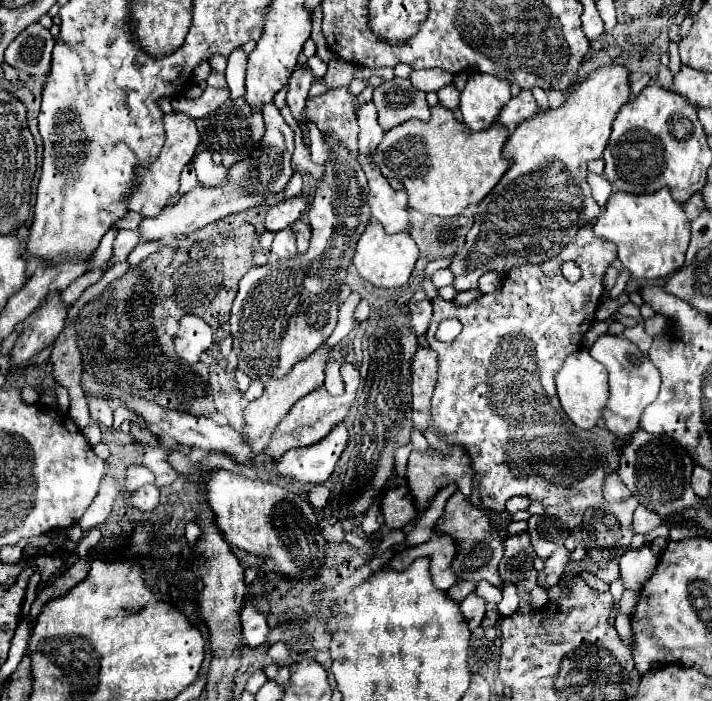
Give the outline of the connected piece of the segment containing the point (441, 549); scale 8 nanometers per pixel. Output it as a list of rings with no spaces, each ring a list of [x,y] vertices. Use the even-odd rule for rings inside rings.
[[[433,535],[427,543],[401,551],[401,569],[407,569],[417,557],[429,557],[435,587],[447,591],[457,583],[457,573],[453,571],[453,559],[457,551],[459,547],[451,535]]]

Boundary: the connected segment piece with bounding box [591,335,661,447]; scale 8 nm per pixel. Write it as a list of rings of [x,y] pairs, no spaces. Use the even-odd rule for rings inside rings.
[[[617,335],[599,337],[591,347],[591,357],[603,363],[609,371],[609,399],[603,409],[603,421],[605,427],[615,435],[617,445],[623,447],[629,443],[631,435],[641,429],[641,415],[645,407],[659,395],[659,371],[635,343]]]

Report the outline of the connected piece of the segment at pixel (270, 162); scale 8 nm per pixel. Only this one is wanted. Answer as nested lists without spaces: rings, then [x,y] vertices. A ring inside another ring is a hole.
[[[273,103],[263,105],[261,113],[263,113],[263,121],[265,121],[265,135],[263,135],[263,139],[259,141],[257,153],[253,151],[253,167],[237,167],[237,163],[235,163],[235,167],[227,167],[227,169],[235,169],[235,173],[233,173],[233,177],[231,177],[235,183],[229,185],[229,183],[225,181],[225,183],[219,185],[219,187],[197,185],[195,189],[191,189],[191,191],[187,191],[185,195],[181,195],[181,199],[179,199],[175,205],[167,205],[157,217],[153,217],[153,219],[147,219],[147,217],[145,217],[145,219],[141,221],[141,225],[139,225],[139,231],[137,229],[120,230],[119,233],[117,233],[117,237],[115,237],[115,241],[113,241],[113,255],[111,255],[111,259],[109,259],[105,265],[101,265],[101,267],[89,271],[89,273],[81,275],[79,279],[75,279],[75,281],[63,291],[63,301],[69,303],[69,305],[73,305],[89,285],[95,285],[95,283],[103,277],[103,273],[105,273],[109,267],[113,267],[115,263],[125,261],[127,255],[137,247],[139,235],[141,235],[141,241],[163,241],[163,239],[167,239],[167,237],[187,235],[187,233],[193,233],[193,231],[197,231],[197,229],[201,229],[201,227],[205,227],[205,225],[209,225],[209,223],[213,223],[213,221],[219,221],[219,219],[223,219],[223,217],[227,217],[227,215],[231,215],[231,213],[245,211],[245,209],[249,209],[249,207],[257,207],[257,205],[265,203],[265,199],[267,199],[269,193],[279,193],[279,191],[283,191],[285,185],[289,183],[291,175],[293,175],[293,167],[291,167],[293,131],[291,131],[291,127],[285,123],[285,119],[279,115],[279,109],[277,109]],[[239,169],[241,169],[241,171],[243,171],[243,169],[247,171],[247,173],[245,173],[245,175],[249,175],[247,183],[241,181],[243,177],[239,177]]]

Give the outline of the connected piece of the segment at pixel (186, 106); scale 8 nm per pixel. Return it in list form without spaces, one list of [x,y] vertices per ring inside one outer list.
[[[207,87],[201,97],[197,97],[197,99],[175,97],[171,101],[171,105],[173,105],[173,111],[175,113],[183,113],[183,115],[187,115],[191,119],[199,119],[199,117],[215,111],[219,107],[219,103],[223,103],[227,97],[229,97],[229,91],[227,89]]]

